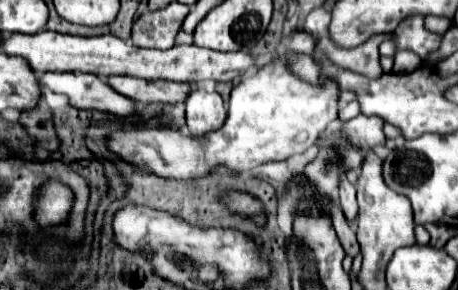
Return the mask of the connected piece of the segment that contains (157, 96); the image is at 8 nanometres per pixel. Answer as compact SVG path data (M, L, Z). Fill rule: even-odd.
M111 76L107 78L109 86L123 96L129 96L135 102L143 104L181 104L187 100L191 86L187 82L169 82L169 80L141 80L131 76Z

